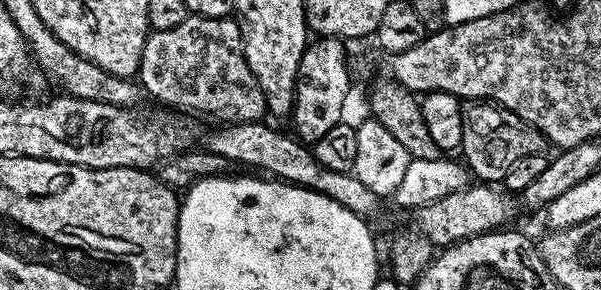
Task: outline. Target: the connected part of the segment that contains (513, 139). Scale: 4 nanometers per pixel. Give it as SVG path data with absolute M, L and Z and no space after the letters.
M467 101L461 111L462 160L480 182L499 183L503 176L525 155L546 154L549 142L543 132L521 119L513 111L490 101Z

